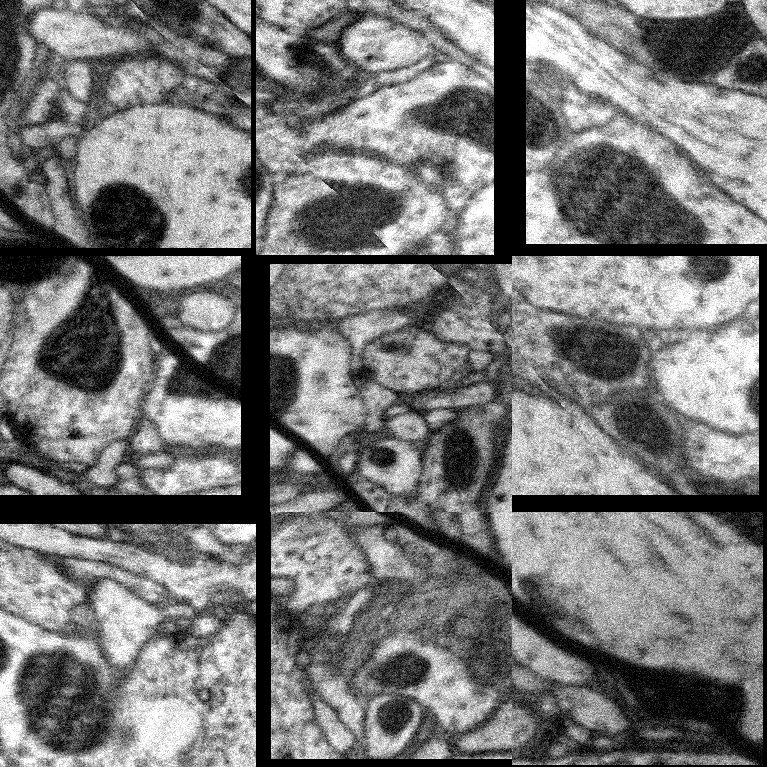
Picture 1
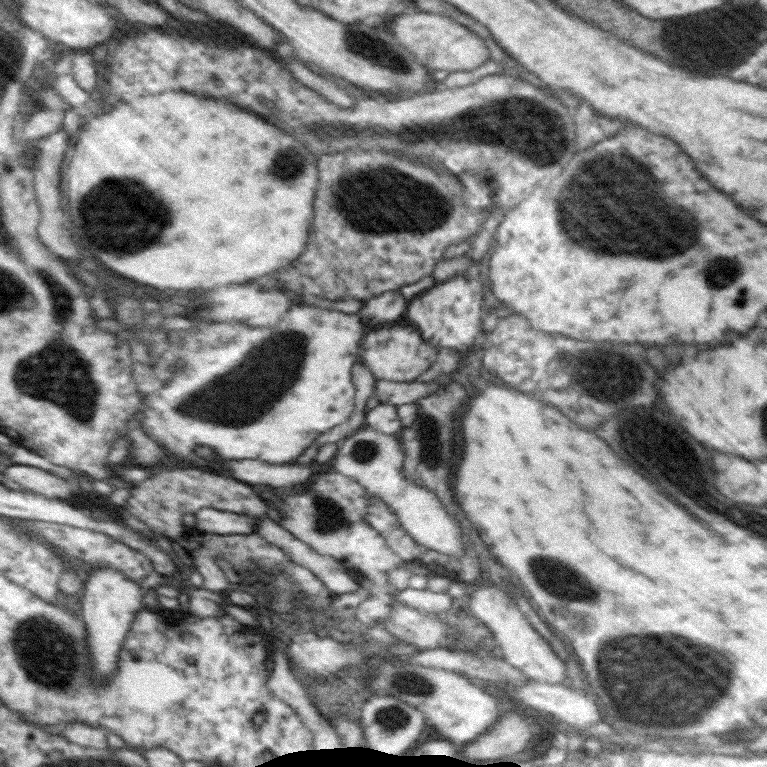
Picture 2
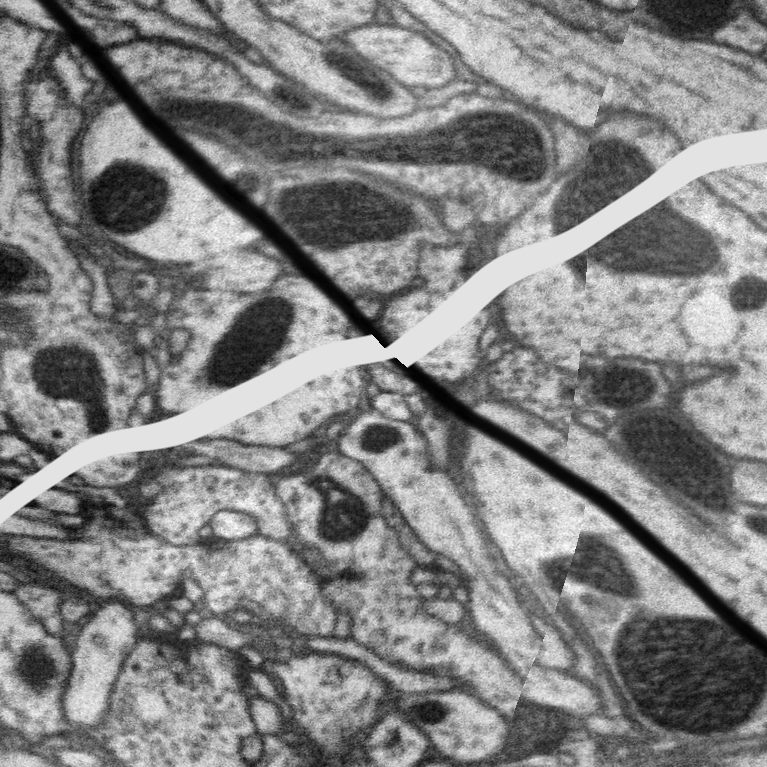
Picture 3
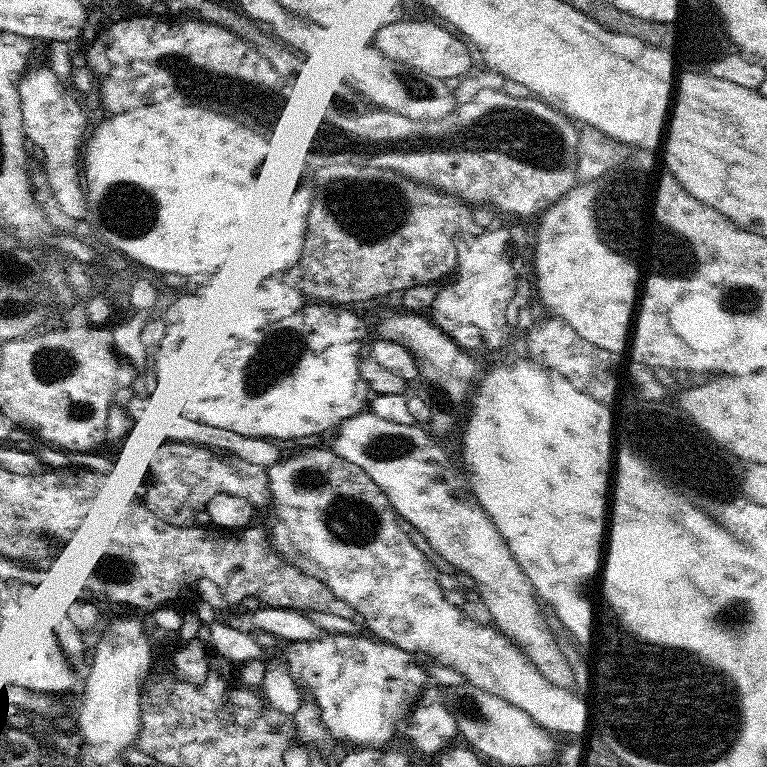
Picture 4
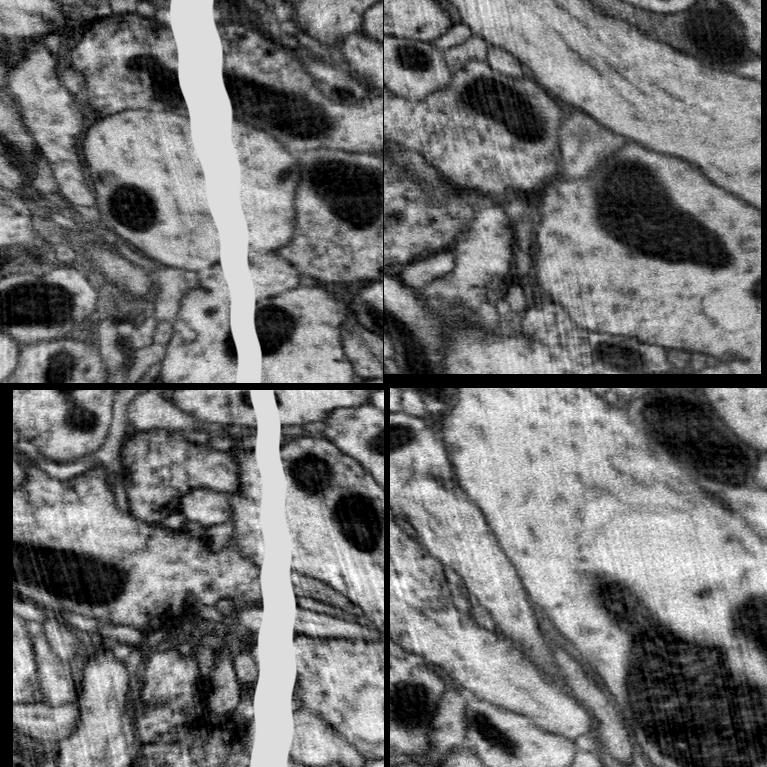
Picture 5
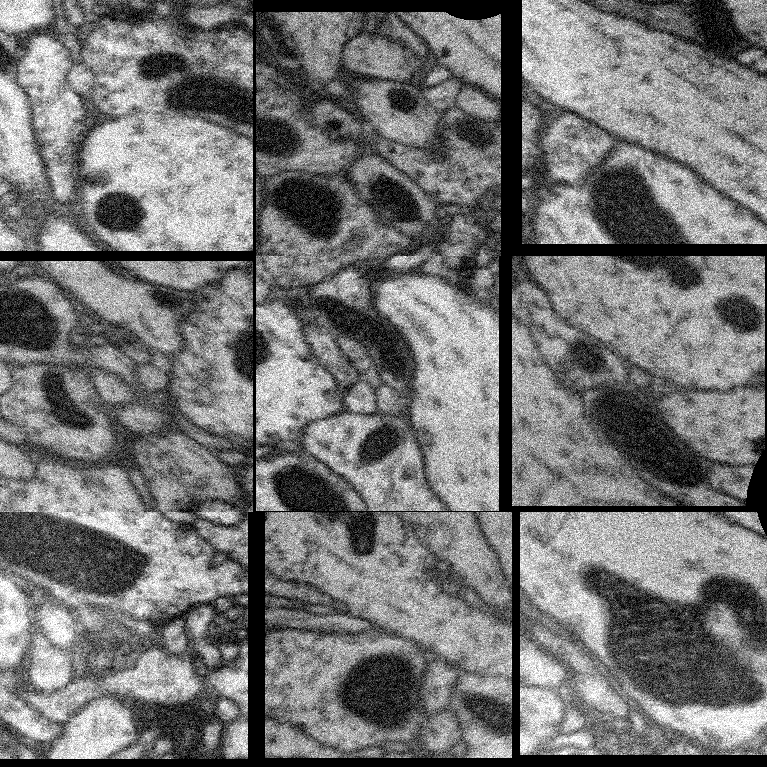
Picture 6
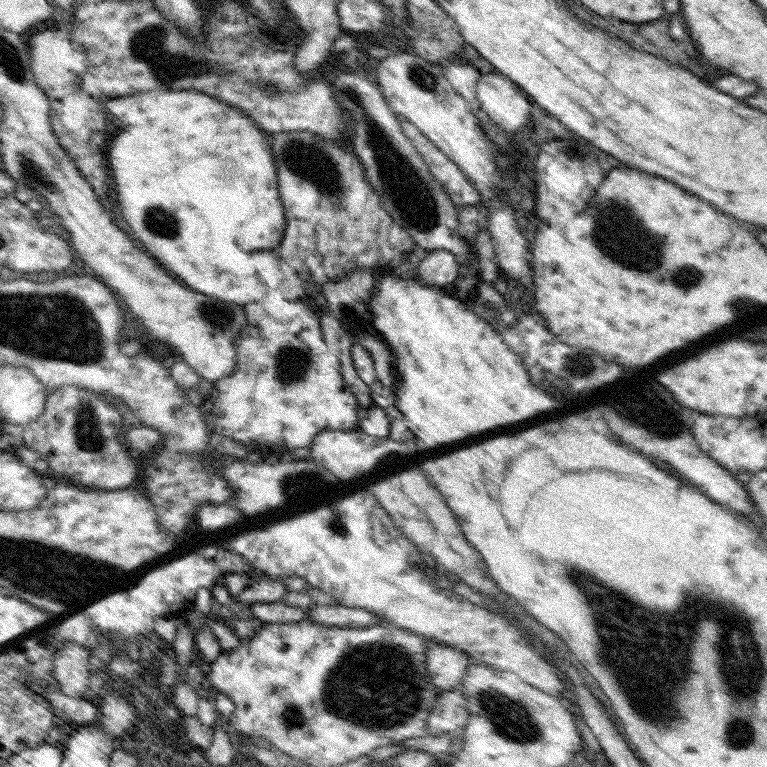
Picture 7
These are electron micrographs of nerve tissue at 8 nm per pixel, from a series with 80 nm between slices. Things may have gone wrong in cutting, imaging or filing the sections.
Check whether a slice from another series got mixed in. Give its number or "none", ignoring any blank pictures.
none

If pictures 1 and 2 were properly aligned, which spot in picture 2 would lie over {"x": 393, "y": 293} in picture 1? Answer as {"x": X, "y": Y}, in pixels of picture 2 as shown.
{"x": 396, "y": 279}

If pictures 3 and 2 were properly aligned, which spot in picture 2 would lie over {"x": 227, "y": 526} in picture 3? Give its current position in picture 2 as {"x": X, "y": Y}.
{"x": 213, "y": 518}

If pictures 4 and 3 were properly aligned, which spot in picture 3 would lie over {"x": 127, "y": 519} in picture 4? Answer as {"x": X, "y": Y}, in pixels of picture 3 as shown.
{"x": 127, "y": 531}

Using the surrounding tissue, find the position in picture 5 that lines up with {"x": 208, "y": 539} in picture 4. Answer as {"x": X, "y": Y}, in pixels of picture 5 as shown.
{"x": 187, "y": 543}

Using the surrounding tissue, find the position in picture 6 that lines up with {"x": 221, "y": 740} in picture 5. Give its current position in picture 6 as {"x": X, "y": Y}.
{"x": 211, "y": 733}

